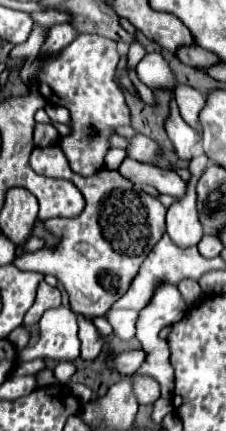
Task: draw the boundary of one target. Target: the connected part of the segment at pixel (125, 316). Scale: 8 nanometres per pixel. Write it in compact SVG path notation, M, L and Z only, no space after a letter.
M117 309L117 311L109 311L107 319L115 329L115 335L123 341L129 341L135 337L135 323L137 323L139 313L137 311L129 311L129 309Z

